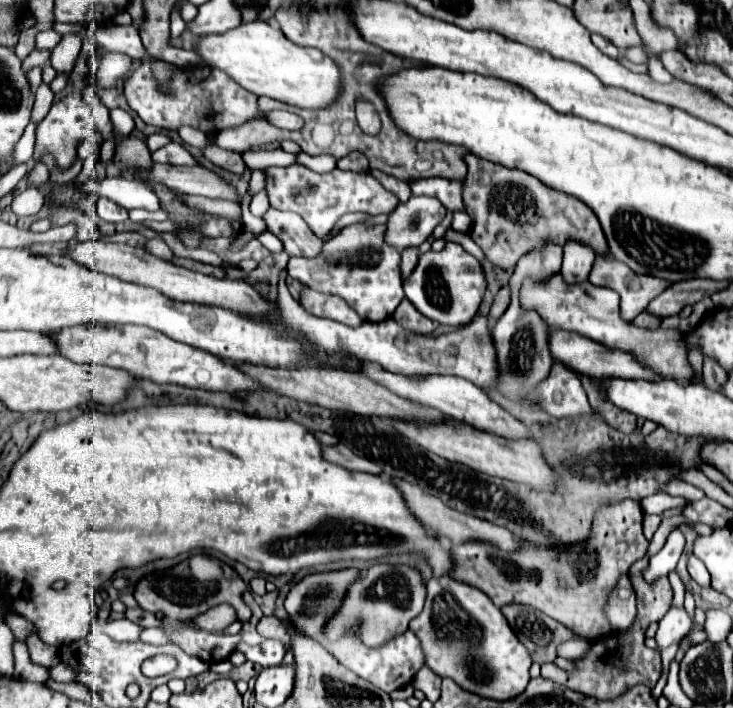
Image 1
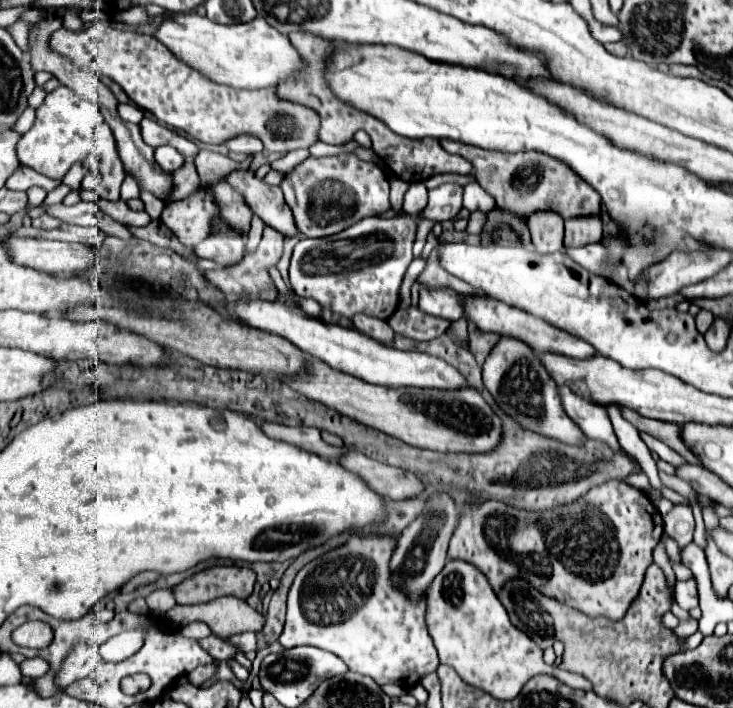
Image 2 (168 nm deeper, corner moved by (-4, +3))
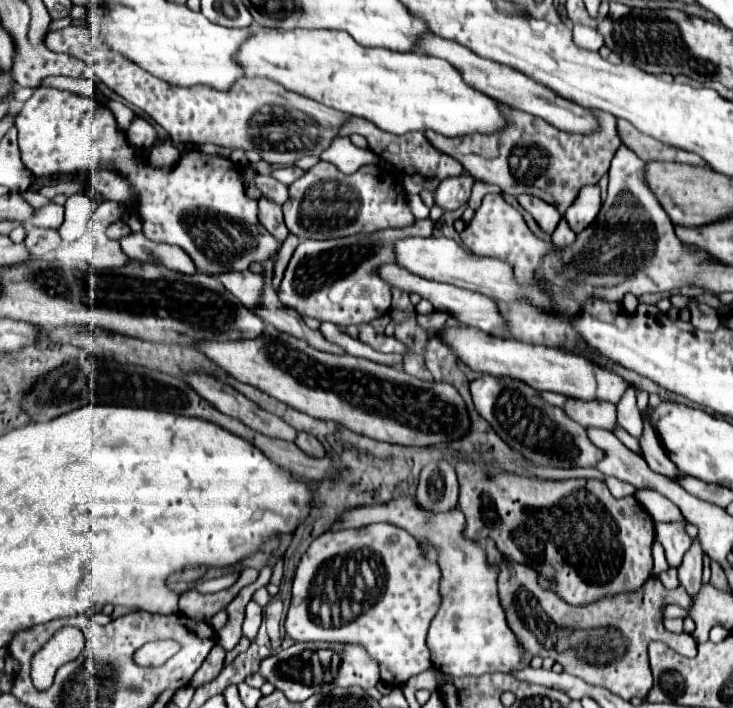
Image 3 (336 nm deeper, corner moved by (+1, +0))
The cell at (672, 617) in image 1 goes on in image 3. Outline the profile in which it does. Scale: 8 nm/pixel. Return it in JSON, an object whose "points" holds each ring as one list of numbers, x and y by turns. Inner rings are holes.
{"points":[[693,540,693,548,685,554,683,564,679,566,679,584,687,590,689,596,695,596,703,582,701,582,701,568,703,568,703,552,697,540]]}

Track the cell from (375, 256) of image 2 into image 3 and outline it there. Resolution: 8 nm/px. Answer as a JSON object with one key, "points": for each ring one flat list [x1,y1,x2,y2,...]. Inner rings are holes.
{"points":[[415,220,403,228,381,228,375,232,359,232,333,240,301,240,285,270,279,300,299,314,327,320,337,326,371,322,383,316,391,306,391,286,379,276,383,264,393,264,395,242,409,236,431,236,431,220]]}

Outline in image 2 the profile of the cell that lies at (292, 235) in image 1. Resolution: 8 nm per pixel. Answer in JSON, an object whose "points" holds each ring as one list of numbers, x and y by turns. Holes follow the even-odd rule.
{"points":[[232,171,226,177,226,181,244,195,246,203,252,207,256,215,262,217,264,223,282,231,286,237,298,235,294,217,290,213,290,207,284,201,280,187,266,185,252,171]]}

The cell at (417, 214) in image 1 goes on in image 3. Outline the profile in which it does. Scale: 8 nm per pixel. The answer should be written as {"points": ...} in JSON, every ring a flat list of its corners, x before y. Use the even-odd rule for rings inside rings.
{"points":[[455,176,455,178,445,178,439,182,433,198,435,198,435,204,439,208,443,208,445,212,447,210,457,210,461,208,463,204,467,204,469,200,469,194,471,194,471,186,473,186,473,178,471,176]]}

